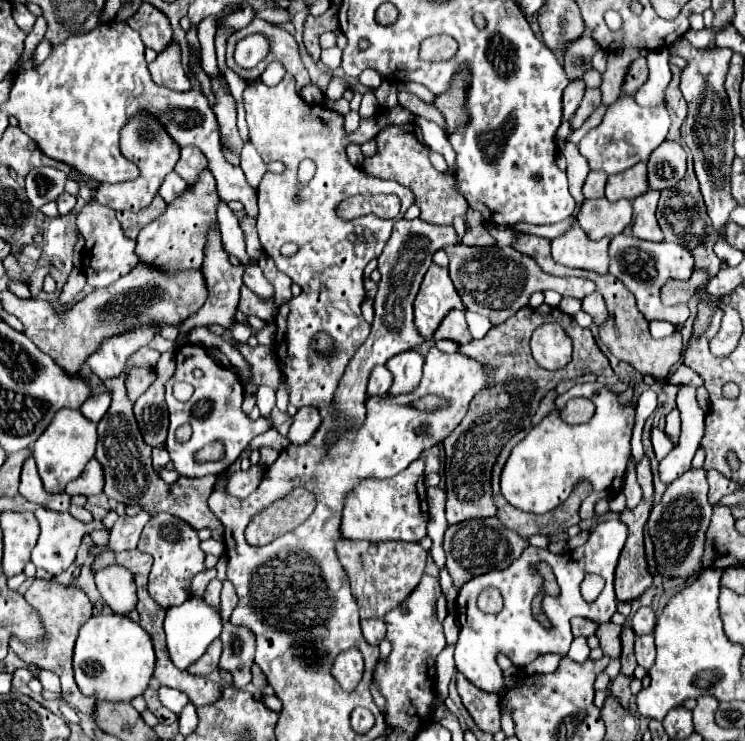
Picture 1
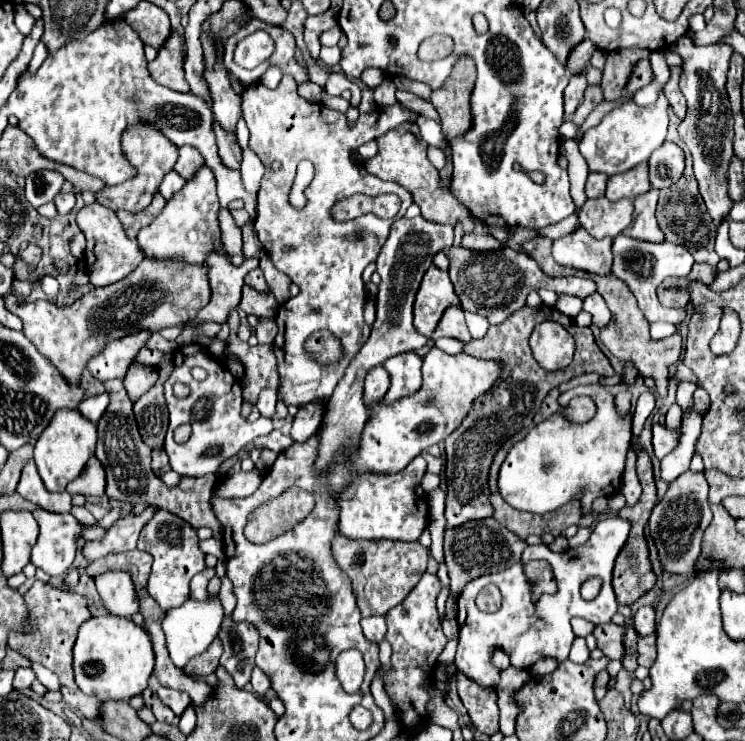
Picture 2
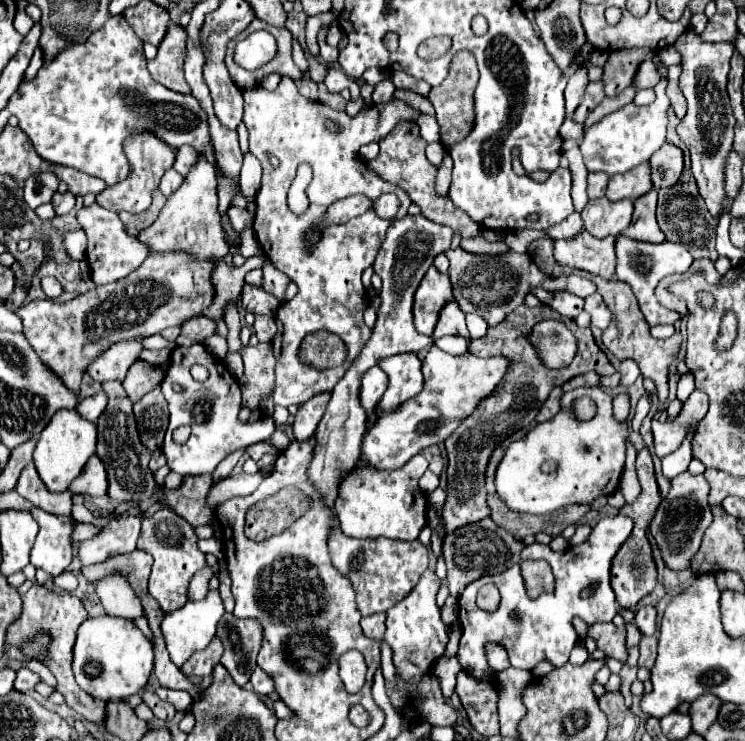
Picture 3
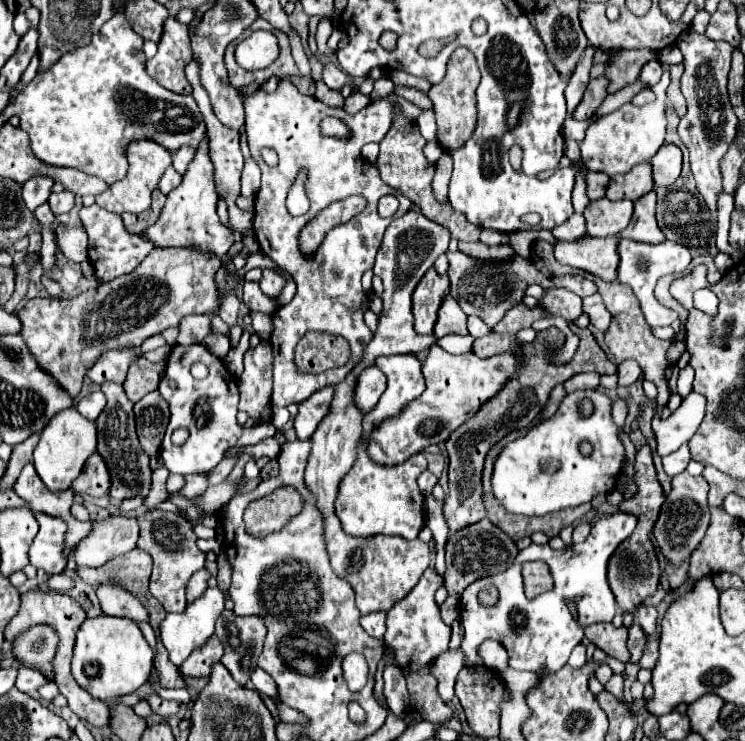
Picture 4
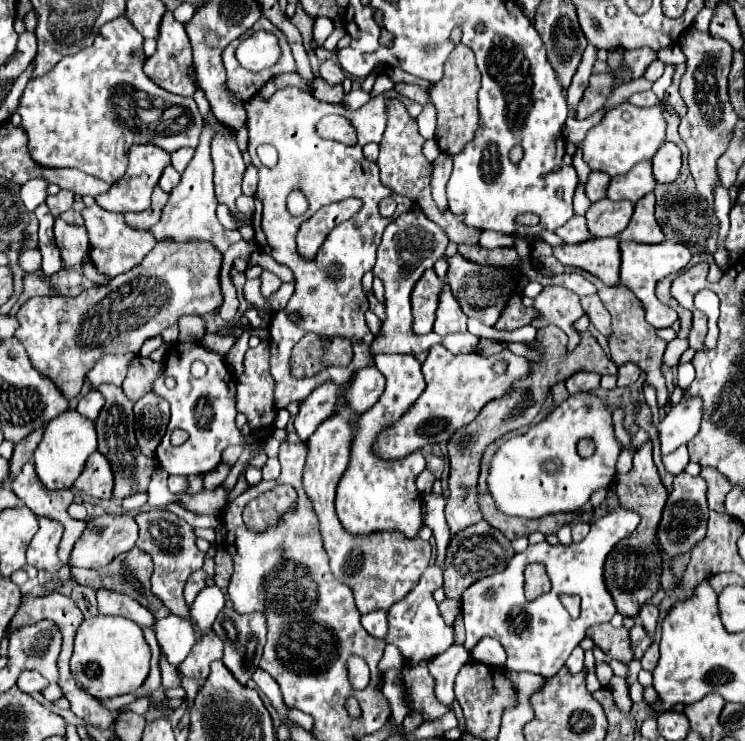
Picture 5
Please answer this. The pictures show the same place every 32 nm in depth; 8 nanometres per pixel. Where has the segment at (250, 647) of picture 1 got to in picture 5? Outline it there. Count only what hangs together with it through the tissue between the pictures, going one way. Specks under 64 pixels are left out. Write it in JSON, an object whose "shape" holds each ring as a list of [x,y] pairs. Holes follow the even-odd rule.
{"shape":[[[222,608],[220,616],[216,616],[212,630],[222,638],[222,642],[226,644],[224,648],[224,658],[222,662],[226,664],[226,668],[236,676],[236,680],[240,680],[242,684],[246,684],[254,670],[258,668],[260,656],[262,656],[262,648],[266,644],[266,616],[262,612],[252,612],[252,614],[240,614],[234,608]]]}

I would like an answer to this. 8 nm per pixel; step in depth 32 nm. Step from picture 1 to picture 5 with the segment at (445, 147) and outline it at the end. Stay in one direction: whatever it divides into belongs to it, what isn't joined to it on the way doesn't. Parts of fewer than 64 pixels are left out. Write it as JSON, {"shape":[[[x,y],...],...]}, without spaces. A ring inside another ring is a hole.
{"shape":[[[434,84],[428,86],[428,104],[424,106],[422,114],[416,118],[416,120],[418,120],[418,126],[420,126],[420,134],[422,134],[426,140],[434,138],[434,130],[436,130],[436,108],[434,108],[432,98],[430,98],[432,88],[434,88]]]}

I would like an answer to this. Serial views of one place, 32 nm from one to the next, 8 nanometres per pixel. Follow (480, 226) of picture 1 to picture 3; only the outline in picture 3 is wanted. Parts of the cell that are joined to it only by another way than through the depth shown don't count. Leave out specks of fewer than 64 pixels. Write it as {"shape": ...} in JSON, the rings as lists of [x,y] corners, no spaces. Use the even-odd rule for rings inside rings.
{"shape":[[[482,236],[474,240],[462,240],[460,248],[472,254],[478,254],[478,256],[500,256],[500,254],[510,252],[506,242],[486,242]]]}

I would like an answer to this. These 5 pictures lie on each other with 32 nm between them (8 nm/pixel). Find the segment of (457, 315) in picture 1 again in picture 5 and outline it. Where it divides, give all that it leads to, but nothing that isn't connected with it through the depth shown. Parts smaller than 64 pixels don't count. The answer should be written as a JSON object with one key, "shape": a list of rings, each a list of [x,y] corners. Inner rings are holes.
{"shape":[[[448,284],[442,288],[442,294],[440,294],[434,332],[440,336],[448,336],[452,332],[466,332],[466,316],[460,310],[458,302],[454,300]]]}

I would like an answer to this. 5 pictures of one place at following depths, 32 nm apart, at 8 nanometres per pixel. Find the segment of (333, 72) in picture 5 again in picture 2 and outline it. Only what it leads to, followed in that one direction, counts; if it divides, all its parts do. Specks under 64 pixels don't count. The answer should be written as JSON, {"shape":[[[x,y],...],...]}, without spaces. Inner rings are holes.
{"shape":[[[331,73],[325,89],[331,96],[340,96],[343,89],[350,90],[353,101],[350,101],[352,106],[359,106],[361,102],[361,89],[352,81],[348,80],[343,74]]]}

